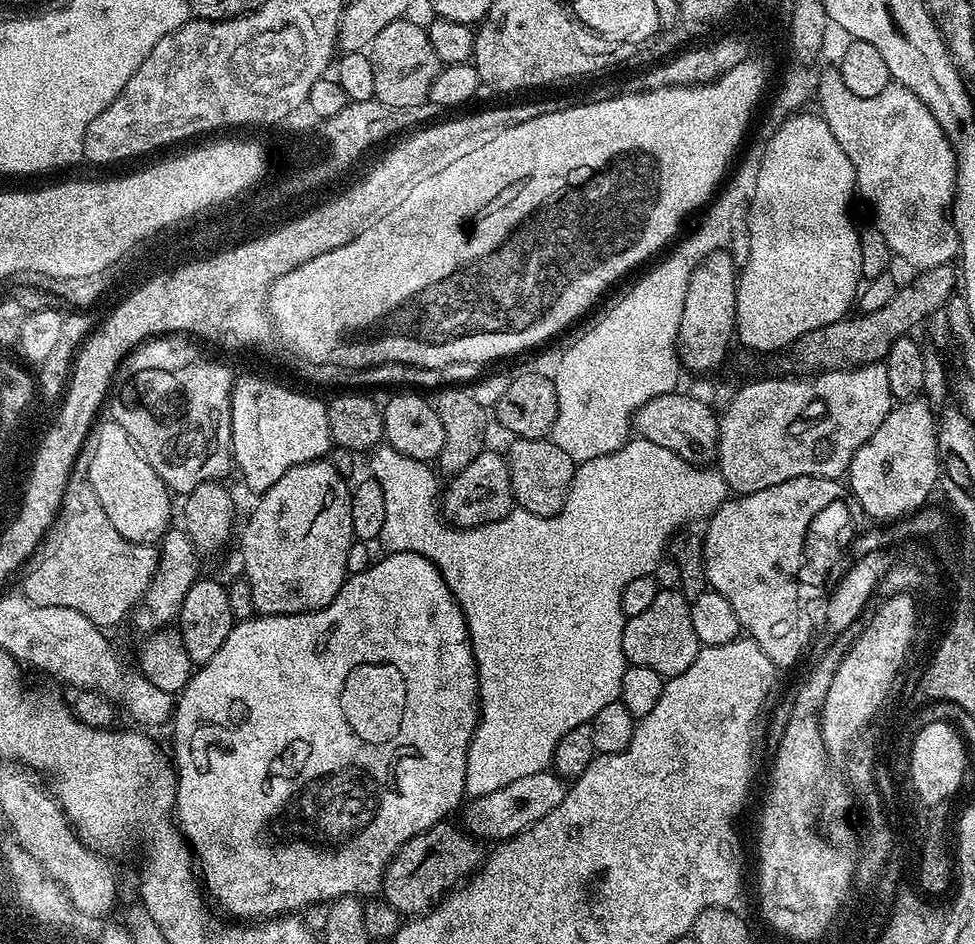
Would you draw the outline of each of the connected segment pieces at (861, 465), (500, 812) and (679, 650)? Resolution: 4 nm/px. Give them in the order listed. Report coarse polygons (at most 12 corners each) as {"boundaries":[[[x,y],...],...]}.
{"boundaries":[[[897,403],[846,473],[876,522],[916,511],[940,478],[938,422]],[[529,774],[462,808],[465,832],[511,840],[562,802],[565,781]],[[683,591],[627,617],[628,664],[677,676],[701,645]]]}

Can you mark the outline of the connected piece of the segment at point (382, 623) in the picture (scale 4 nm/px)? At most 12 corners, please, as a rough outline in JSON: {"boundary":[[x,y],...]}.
{"boundary":[[436,564],[233,623],[174,819],[259,922],[372,898],[465,799]]}

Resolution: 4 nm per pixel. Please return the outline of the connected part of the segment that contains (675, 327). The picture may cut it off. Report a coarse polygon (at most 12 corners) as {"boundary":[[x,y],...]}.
{"boundary":[[670,253],[563,354],[550,438],[618,451],[677,391],[694,267]]}

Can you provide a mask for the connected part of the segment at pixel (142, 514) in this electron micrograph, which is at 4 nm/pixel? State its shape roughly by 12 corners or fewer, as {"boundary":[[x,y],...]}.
{"boundary":[[116,420],[88,471],[122,538],[155,545],[173,497]]}

